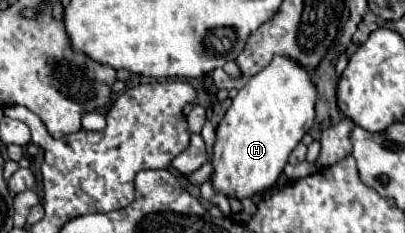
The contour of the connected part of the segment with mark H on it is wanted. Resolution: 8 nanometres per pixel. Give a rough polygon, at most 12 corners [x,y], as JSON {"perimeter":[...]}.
{"perimeter":[[285,57],[217,127],[213,191],[269,191],[313,125],[317,91]]}

